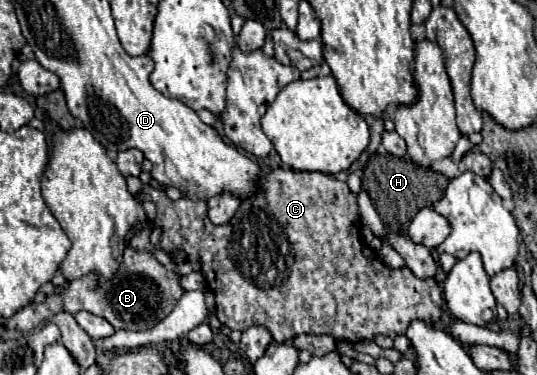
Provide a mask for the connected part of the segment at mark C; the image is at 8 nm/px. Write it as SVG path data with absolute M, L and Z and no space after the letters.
M274 170L270 172L264 180L262 180L262 190L254 196L254 198L246 198L242 200L236 216L232 218L230 224L224 224L224 226L214 226L208 218L208 212L206 212L206 202L204 200L190 200L190 198L180 198L180 200L170 200L162 190L156 190L152 188L150 184L146 184L146 188L142 188L142 192L136 194L136 200L152 200L156 204L156 220L154 224L162 228L162 250L164 252L174 252L174 250L184 250L188 254L190 260L200 260L202 262L202 274L206 278L206 284L208 288L214 292L216 296L216 314L218 314L218 320L222 324L226 324L228 328L232 330L248 330L250 326L264 326L268 328L268 332L272 334L272 338L276 342L286 342L290 340L292 336L296 334L328 334L332 336L334 340L338 342L350 342L350 344L356 344L356 342L362 342L362 340L374 340L374 336L378 334L384 334L384 336L390 336L390 338L396 338L398 334L404 334L406 328L410 326L410 322L414 320L422 320L426 324L436 324L442 316L442 304L444 304L444 298L442 298L442 292L440 292L440 286L436 286L436 280L434 278L416 278L408 268L398 268L398 270L392 270L392 268L384 268L384 262L372 252L372 284L368 280L368 272L370 272L370 248L360 240L360 214L358 214L358 204L356 204L356 194L350 192L348 184L346 182L340 182L336 178L332 178L330 174L322 174L322 172L294 172L294 170Z

